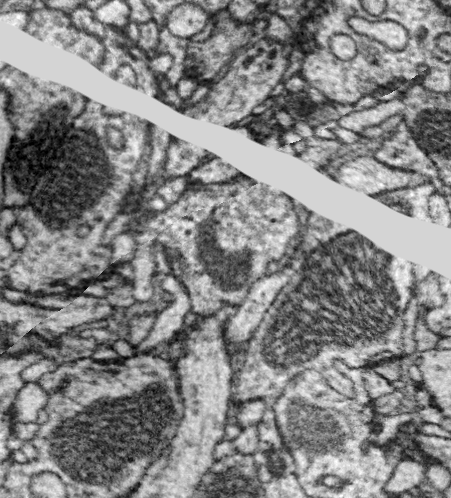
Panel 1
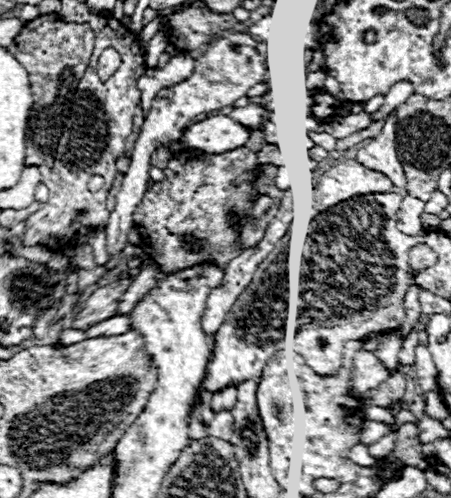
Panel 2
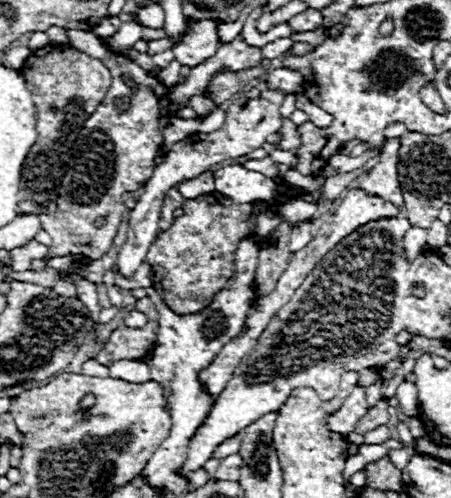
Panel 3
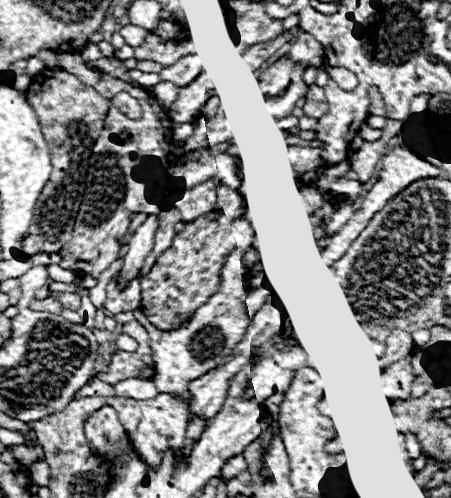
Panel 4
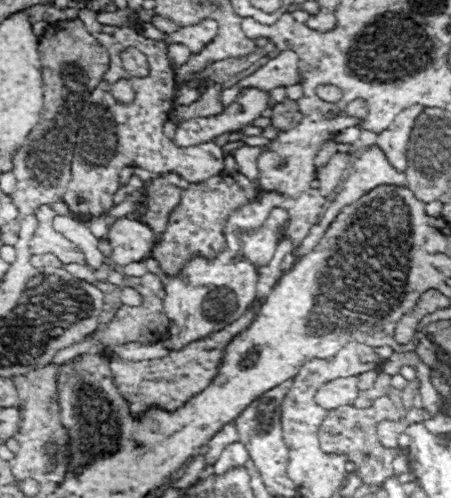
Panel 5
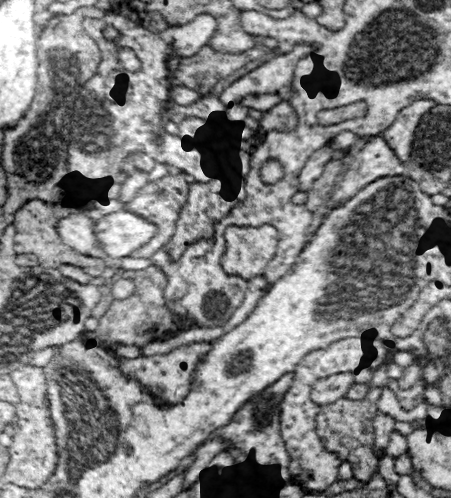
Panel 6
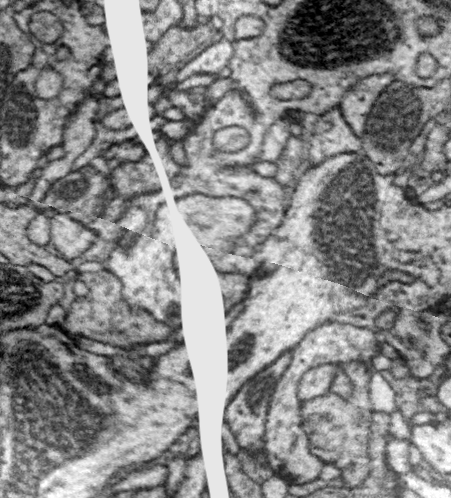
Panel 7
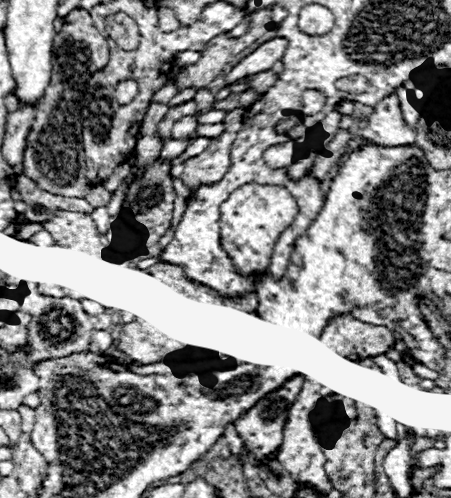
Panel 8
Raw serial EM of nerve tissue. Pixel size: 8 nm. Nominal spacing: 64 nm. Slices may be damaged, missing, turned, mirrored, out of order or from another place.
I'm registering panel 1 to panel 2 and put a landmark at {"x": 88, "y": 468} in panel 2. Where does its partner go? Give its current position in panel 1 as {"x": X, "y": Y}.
{"x": 123, "y": 483}

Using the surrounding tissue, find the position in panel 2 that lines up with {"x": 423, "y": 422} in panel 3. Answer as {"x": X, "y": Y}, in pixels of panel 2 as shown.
{"x": 442, "y": 392}

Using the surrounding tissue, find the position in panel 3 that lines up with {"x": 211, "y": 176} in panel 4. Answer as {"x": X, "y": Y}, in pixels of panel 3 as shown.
{"x": 210, "y": 162}

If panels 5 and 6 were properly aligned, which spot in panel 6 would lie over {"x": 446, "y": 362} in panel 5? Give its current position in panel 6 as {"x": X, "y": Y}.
{"x": 446, "y": 352}

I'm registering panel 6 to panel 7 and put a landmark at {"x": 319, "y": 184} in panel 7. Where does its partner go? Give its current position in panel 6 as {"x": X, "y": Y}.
{"x": 350, "y": 209}

